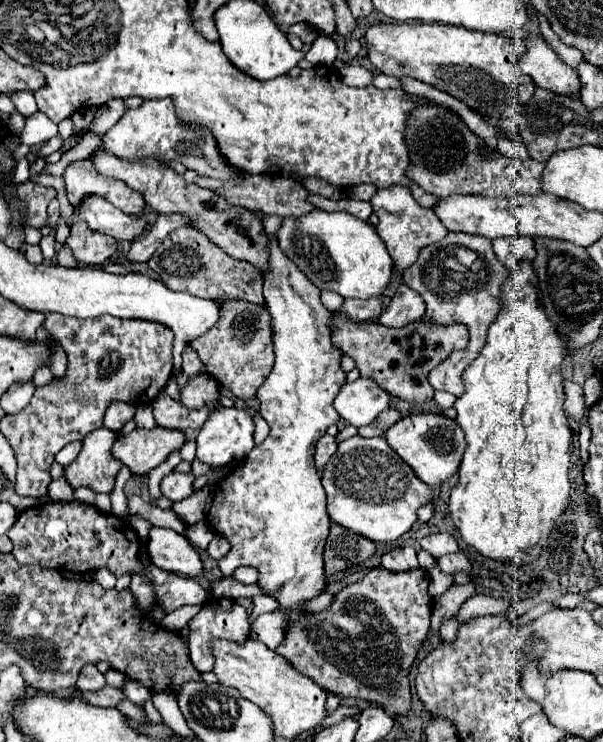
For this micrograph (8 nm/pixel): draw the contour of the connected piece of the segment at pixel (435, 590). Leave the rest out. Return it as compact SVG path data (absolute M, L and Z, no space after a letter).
M438 566L430 572L430 578L432 578L432 584L430 584L430 596L432 598L438 598L438 596L442 596L454 582L452 582L452 578L450 576L446 576L446 574L442 574L440 570L438 570Z

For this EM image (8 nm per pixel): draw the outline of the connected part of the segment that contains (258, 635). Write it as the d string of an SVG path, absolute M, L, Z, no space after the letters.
M286 610L284 612L270 612L270 614L260 614L254 622L252 622L252 632L250 638L260 640L262 644L266 644L270 650L276 650L276 646L282 642L282 638L278 638L278 632L282 634L286 630Z

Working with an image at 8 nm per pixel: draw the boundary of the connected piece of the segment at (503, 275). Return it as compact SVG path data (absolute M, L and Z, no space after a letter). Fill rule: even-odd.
M448 232L440 242L422 248L418 260L412 266L408 266L402 272L402 276L404 276L404 282L408 286L412 286L424 298L424 302L426 302L424 318L426 320L434 320L434 322L442 322L442 324L450 324L456 320L456 322L462 322L468 326L468 330L470 330L468 348L462 352L450 354L450 358L446 358L446 362L440 362L430 372L430 384L434 386L434 390L444 390L454 396L462 396L464 394L464 386L460 380L462 370L478 356L480 348L486 342L488 324L496 318L496 314L502 306L500 286L508 278L508 270L504 264L500 264L496 260L490 240L486 240L482 236L466 234L466 232ZM468 248L470 248L470 262L464 264L462 254L468 252Z

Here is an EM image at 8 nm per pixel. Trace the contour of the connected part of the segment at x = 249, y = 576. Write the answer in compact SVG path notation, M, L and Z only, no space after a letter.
M242 566L242 568L234 570L232 578L238 580L240 584L256 584L258 582L258 570L254 570L252 566Z

